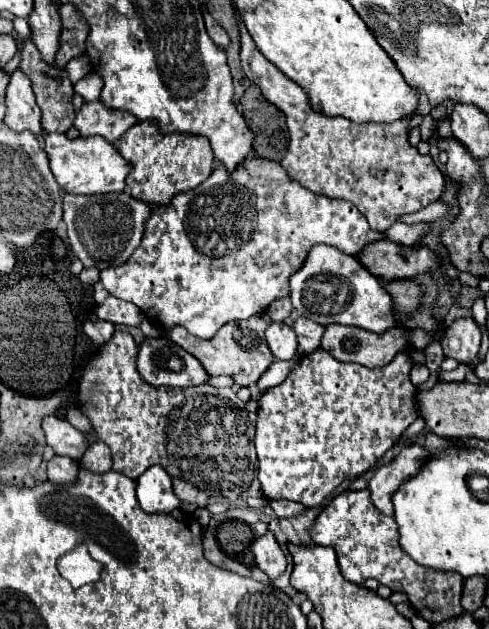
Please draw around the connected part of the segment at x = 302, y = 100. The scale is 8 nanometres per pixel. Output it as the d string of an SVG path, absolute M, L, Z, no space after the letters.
M240 20L238 24L242 32L240 60L244 74L260 86L268 102L286 114L290 146L288 158L280 164L292 180L316 194L352 202L366 216L370 228L378 232L388 230L400 216L414 214L444 196L446 176L438 170L430 154L422 156L408 140L410 116L390 124L354 124L344 116L316 112L306 92L274 68L274 64L266 60L250 40L250 34Z

